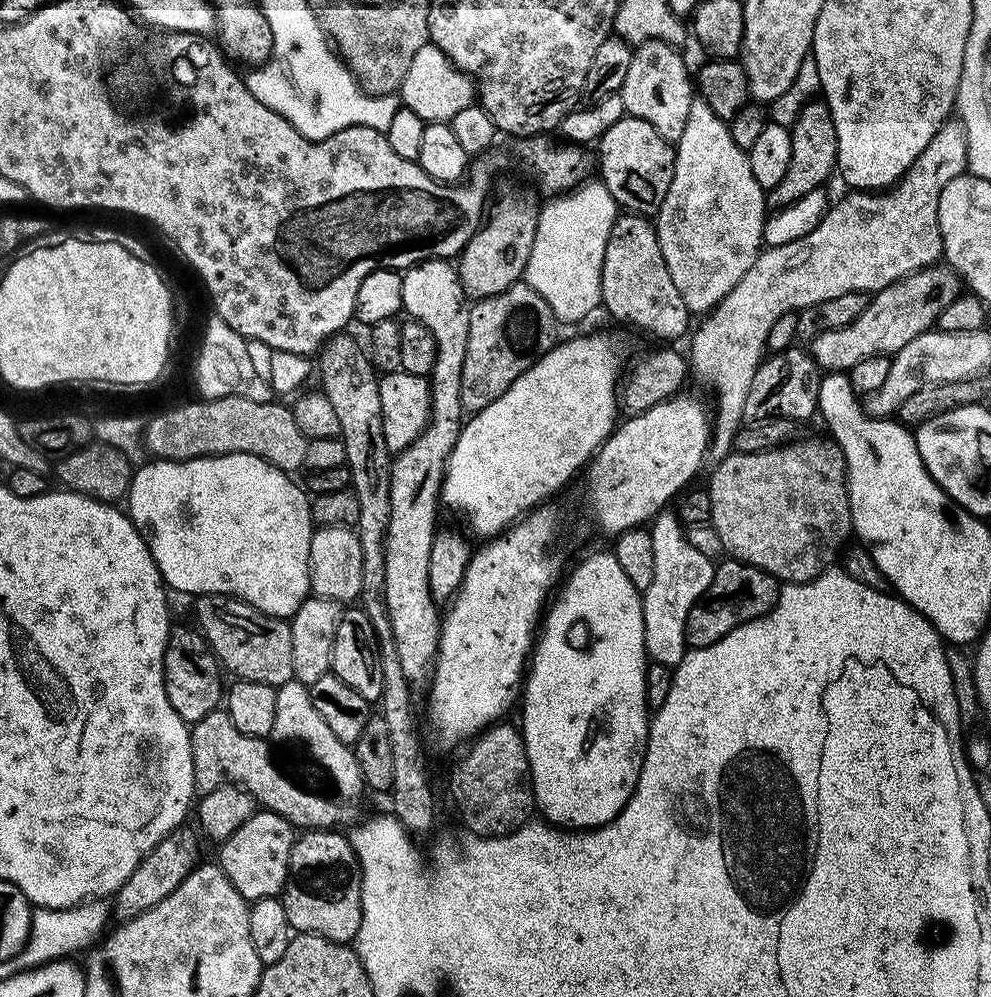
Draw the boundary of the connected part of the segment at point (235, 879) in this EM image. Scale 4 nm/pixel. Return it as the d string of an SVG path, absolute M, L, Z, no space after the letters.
M257 810L219 845L219 866L244 900L279 897L289 881L290 850L297 835L297 829L286 818L267 810Z

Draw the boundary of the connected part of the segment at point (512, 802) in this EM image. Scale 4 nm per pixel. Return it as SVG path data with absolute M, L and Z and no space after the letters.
M497 722L479 733L467 745L468 753L460 764L452 768L452 800L472 836L505 836L529 823L537 811L524 733L517 725L504 723Z

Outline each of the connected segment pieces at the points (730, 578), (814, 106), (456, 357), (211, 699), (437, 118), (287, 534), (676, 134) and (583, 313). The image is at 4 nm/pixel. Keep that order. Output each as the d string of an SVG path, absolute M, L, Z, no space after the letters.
M733 558L726 560L725 564L715 565L716 573L710 586L690 610L690 618L686 618L686 645L689 649L714 646L714 642L726 638L730 630L762 618L778 602L781 581L754 565Z
M813 98L801 108L797 120L790 127L790 166L786 166L786 174L778 186L767 189L766 204L769 209L785 208L798 198L806 198L810 190L818 190L827 185L828 175L837 171L838 130L834 130L834 118L830 114L830 106L823 99Z
M451 259L421 260L413 264L402 275L403 311L411 319L422 322L434 334L436 357L432 367L431 420L421 434L407 449L395 453L390 474L390 526L386 526L386 578L384 579L384 601L390 618L390 630L394 630L394 646L398 646L398 662L402 662L402 674L413 686L427 685L436 666L436 651L440 641L441 611L430 594L430 546L438 531L436 511L441 511L440 488L444 485L444 468L448 455L460 437L464 407L460 401L462 390L462 362L466 362L466 338L470 338L470 301L462 290L457 265Z
M173 623L168 630L164 655L166 698L170 698L170 706L174 706L174 714L178 714L178 718L182 718L189 726L206 718L206 714L217 711L226 692L226 680L223 680L225 677L222 675L220 661L216 659L203 635L195 627L192 628Z
M431 42L424 44L422 50L414 54L414 62L410 62L410 70L406 70L406 78L402 82L398 96L399 99L404 99L401 100L403 107L414 110L414 114L418 114L418 118L425 122L451 122L458 110L466 110L466 106L470 106L477 99L472 77L467 76L461 68L455 68L450 58L446 58L446 54L442 54L442 50L438 50Z
M250 454L178 461L156 458L151 462L133 471L126 512L146 542L165 585L173 593L192 592L193 597L232 596L271 616L291 618L310 595L308 559L314 521L309 493L301 485L300 489L289 473Z
M666 41L637 43L630 58L626 82L622 82L618 93L627 115L650 122L662 138L673 142L680 140L682 130L686 130L686 118L690 118L690 106L694 99L694 76L691 71L688 73L688 64L680 57L680 51L679 47Z
M592 178L580 185L578 188L572 189L567 194L561 194L555 198L549 199L547 203L540 209L540 217L538 218L538 234L534 238L534 250L530 250L530 262L526 266L524 276L526 283L533 288L538 294L542 294L542 298L546 298L546 302L550 306L550 310L554 310L557 321L572 324L575 320L584 320L591 314L595 308L601 307L600 302L600 275L602 274L602 258L606 254L606 242L610 238L610 230L614 226L618 215L618 205L615 198L610 194L610 190L606 190L606 186L599 179Z

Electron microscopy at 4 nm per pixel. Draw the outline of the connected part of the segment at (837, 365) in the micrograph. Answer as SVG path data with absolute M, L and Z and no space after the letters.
M919 268L917 272L912 272L875 293L869 299L866 310L862 310L862 314L858 314L858 318L854 318L850 326L826 330L826 334L815 336L810 341L810 351L816 365L825 373L847 373L848 369L858 366L862 358L892 356L902 350L906 342L911 342L918 338L918 334L929 331L942 310L946 310L946 306L950 306L950 302L954 302L954 298L961 295L962 280L952 268Z

